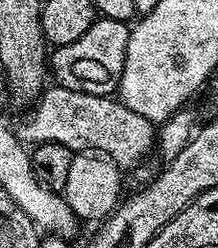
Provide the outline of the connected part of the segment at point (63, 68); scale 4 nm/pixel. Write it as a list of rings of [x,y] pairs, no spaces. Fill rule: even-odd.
[[[104,17],[97,18],[71,45],[56,48],[51,55],[51,75],[58,84],[79,93],[112,96],[120,88],[123,77],[123,65],[127,57],[127,41],[131,27],[129,23]]]

